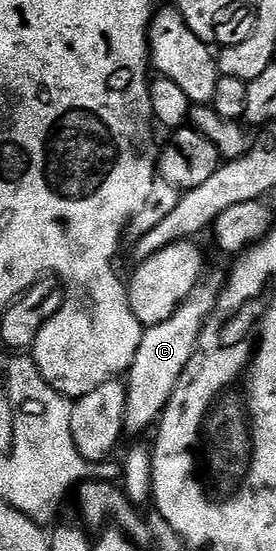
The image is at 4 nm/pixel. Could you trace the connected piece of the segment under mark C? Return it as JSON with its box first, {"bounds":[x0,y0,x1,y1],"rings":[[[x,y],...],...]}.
{"bounds":[124,277,221,434],"rings":[[[209,277],[201,281],[199,286],[178,309],[157,326],[149,326],[142,336],[142,344],[138,344],[138,352],[134,356],[132,366],[126,372],[126,412],[124,413],[124,434],[140,434],[143,430],[151,431],[159,423],[160,415],[168,406],[170,396],[196,351],[204,324],[211,316],[220,297],[221,279]]]}

